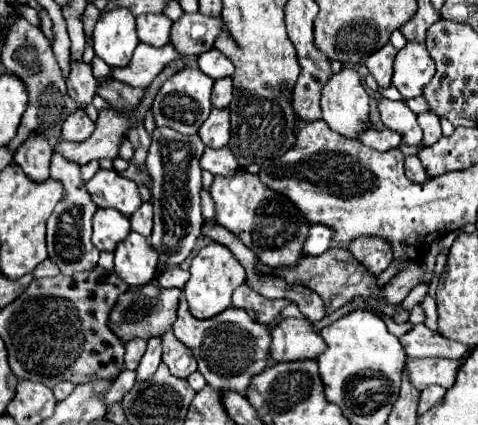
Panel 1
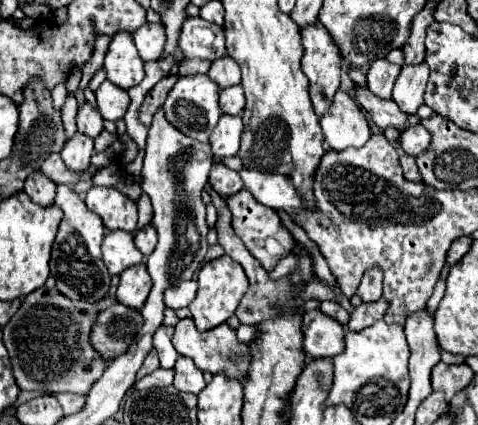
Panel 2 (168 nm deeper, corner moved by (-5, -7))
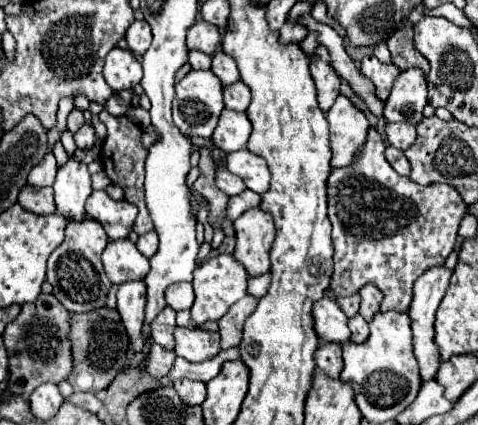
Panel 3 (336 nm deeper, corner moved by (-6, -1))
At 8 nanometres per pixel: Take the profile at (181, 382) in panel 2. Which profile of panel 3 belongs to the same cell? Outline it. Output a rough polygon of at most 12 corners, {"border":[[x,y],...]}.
{"border":[[176,380],[174,390],[186,406],[206,398],[204,382]]}

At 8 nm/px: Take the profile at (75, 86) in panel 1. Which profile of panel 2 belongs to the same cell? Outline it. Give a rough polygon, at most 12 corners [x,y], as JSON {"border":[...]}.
{"border":[[87,100],[77,110],[77,130],[95,138],[101,112]]}

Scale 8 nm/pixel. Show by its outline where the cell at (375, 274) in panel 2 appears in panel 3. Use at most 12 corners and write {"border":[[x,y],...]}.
{"border":[[376,286],[360,290],[360,316],[370,322],[380,310],[382,292]]}

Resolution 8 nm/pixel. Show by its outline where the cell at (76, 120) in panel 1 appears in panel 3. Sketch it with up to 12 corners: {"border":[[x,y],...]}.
{"border":[[70,158],[54,182],[56,212],[66,220],[86,218],[92,194],[86,164]]}

